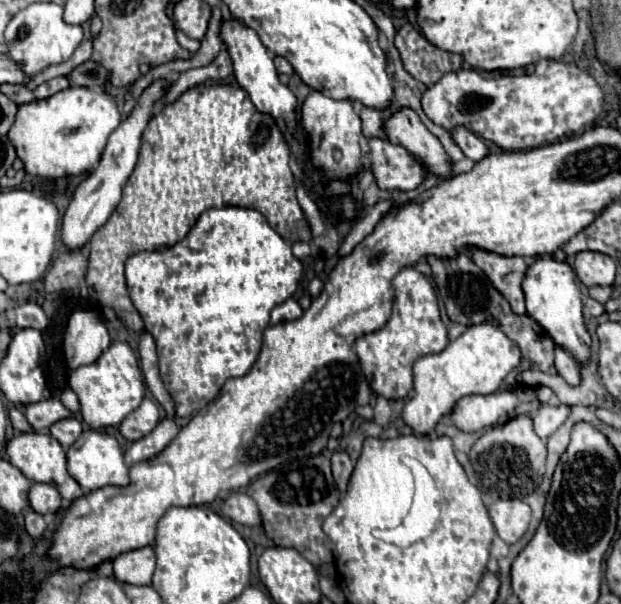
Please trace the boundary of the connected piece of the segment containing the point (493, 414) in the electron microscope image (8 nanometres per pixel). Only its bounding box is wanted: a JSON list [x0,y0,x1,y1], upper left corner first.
[448,391,518,431]

